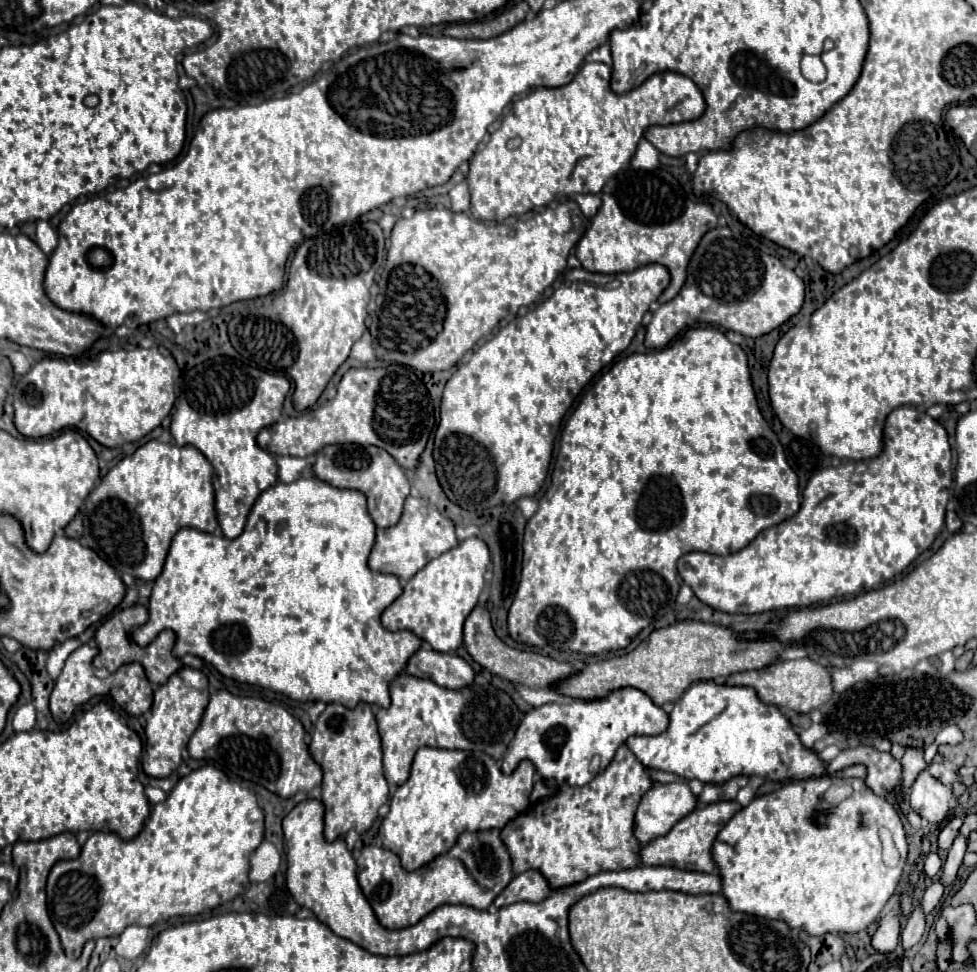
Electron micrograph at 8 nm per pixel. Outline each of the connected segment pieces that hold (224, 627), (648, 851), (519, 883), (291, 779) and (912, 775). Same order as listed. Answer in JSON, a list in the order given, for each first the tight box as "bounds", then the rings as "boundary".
[{"bounds":[131,478,421,708],"boundary":[[[301,478],[301,480],[289,482],[289,484],[277,482],[275,486],[261,492],[255,506],[249,512],[243,534],[237,536],[235,540],[229,540],[225,536],[207,534],[197,528],[181,528],[175,534],[169,554],[167,554],[167,560],[163,564],[163,572],[153,582],[153,592],[149,598],[149,620],[143,626],[135,628],[131,632],[131,638],[139,646],[147,646],[161,630],[171,628],[177,634],[175,648],[173,648],[175,658],[181,658],[185,654],[199,656],[199,658],[207,660],[209,664],[213,664],[227,678],[247,682],[247,684],[257,684],[257,686],[269,688],[273,692],[285,694],[285,696],[289,696],[293,700],[301,700],[301,702],[325,702],[325,704],[335,702],[335,704],[343,704],[347,708],[355,708],[355,704],[367,702],[367,704],[377,704],[377,706],[387,708],[391,702],[389,684],[405,668],[407,660],[417,652],[417,648],[421,646],[421,640],[409,630],[389,632],[381,626],[381,620],[379,620],[381,612],[401,594],[401,586],[399,586],[397,576],[369,570],[367,558],[373,548],[373,542],[375,542],[375,524],[367,512],[367,500],[365,500],[363,492],[341,490],[327,482],[321,482],[317,478]]]},{"bounds":[639,800,739,872],"boundary":[[[719,800],[713,802],[709,806],[703,808],[695,808],[689,816],[685,816],[683,820],[679,820],[669,834],[659,836],[655,840],[651,840],[649,844],[639,848],[639,860],[641,864],[663,864],[663,866],[671,866],[671,868],[683,868],[683,870],[697,870],[697,872],[715,872],[715,864],[711,858],[711,846],[715,836],[719,834],[719,828],[723,824],[727,824],[727,820],[731,820],[731,816],[735,816],[735,812],[739,812],[739,804],[735,800]]]},{"bounds":[495,870,553,908],"boundary":[[[527,870],[519,876],[515,876],[509,886],[495,898],[495,906],[497,908],[503,908],[503,906],[509,906],[509,904],[515,904],[515,902],[521,902],[521,900],[527,900],[527,902],[541,902],[545,900],[553,890],[549,888],[547,880],[541,876],[541,872],[537,870]]]},{"bounds":[187,690,323,798],"boundary":[[[227,690],[211,696],[201,726],[191,736],[187,748],[195,760],[207,760],[229,778],[255,782],[281,798],[309,792],[319,786],[323,778],[319,764],[307,750],[305,730],[297,718],[277,704],[261,698],[233,696]]]},{"bounds":[901,748,927,800],"boundary":[[[907,748],[905,756],[901,758],[901,768],[903,768],[903,782],[901,782],[901,800],[907,798],[909,788],[913,786],[917,774],[927,768],[923,760],[923,750],[919,748]]]}]

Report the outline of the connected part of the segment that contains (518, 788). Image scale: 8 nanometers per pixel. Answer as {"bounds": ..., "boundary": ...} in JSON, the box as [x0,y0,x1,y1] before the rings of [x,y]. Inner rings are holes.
{"bounds":[379,748,535,870],"boundary":[[[419,748],[413,758],[413,764],[411,764],[409,780],[405,784],[397,786],[397,790],[391,796],[391,810],[381,822],[379,838],[387,850],[391,850],[399,856],[401,866],[405,870],[417,870],[417,868],[429,864],[439,854],[447,852],[455,844],[455,840],[461,832],[503,828],[503,824],[507,824],[515,816],[519,816],[519,812],[523,808],[527,808],[527,804],[529,804],[533,776],[535,776],[535,766],[529,760],[523,760],[517,766],[517,770],[507,776],[499,770],[497,762],[483,752]]]}

